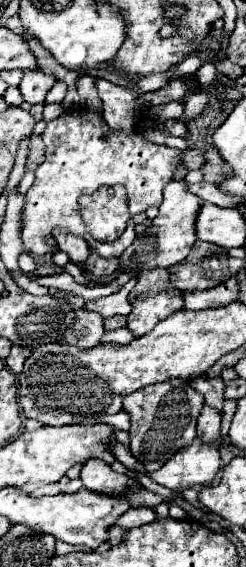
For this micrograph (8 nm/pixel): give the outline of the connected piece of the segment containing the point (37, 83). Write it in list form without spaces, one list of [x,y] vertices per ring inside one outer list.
[[[25,71],[19,89],[25,101],[35,105],[35,103],[45,103],[45,95],[53,87],[53,83],[55,83],[53,75],[45,75],[43,71]]]

